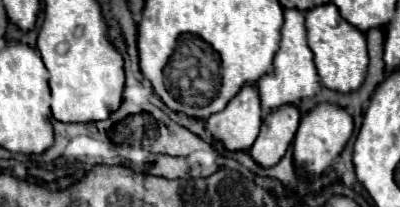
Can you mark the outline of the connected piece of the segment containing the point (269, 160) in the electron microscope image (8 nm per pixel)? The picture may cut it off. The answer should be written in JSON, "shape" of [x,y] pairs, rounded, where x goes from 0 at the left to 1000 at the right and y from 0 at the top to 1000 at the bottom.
{"shape":[[[708,502],[693,531],[678,531],[658,570],[653,638],[623,725],[638,783],[648,783],[663,812],[688,802],[728,705],[748,618],[748,580],[753,551],[733,502]]]}

